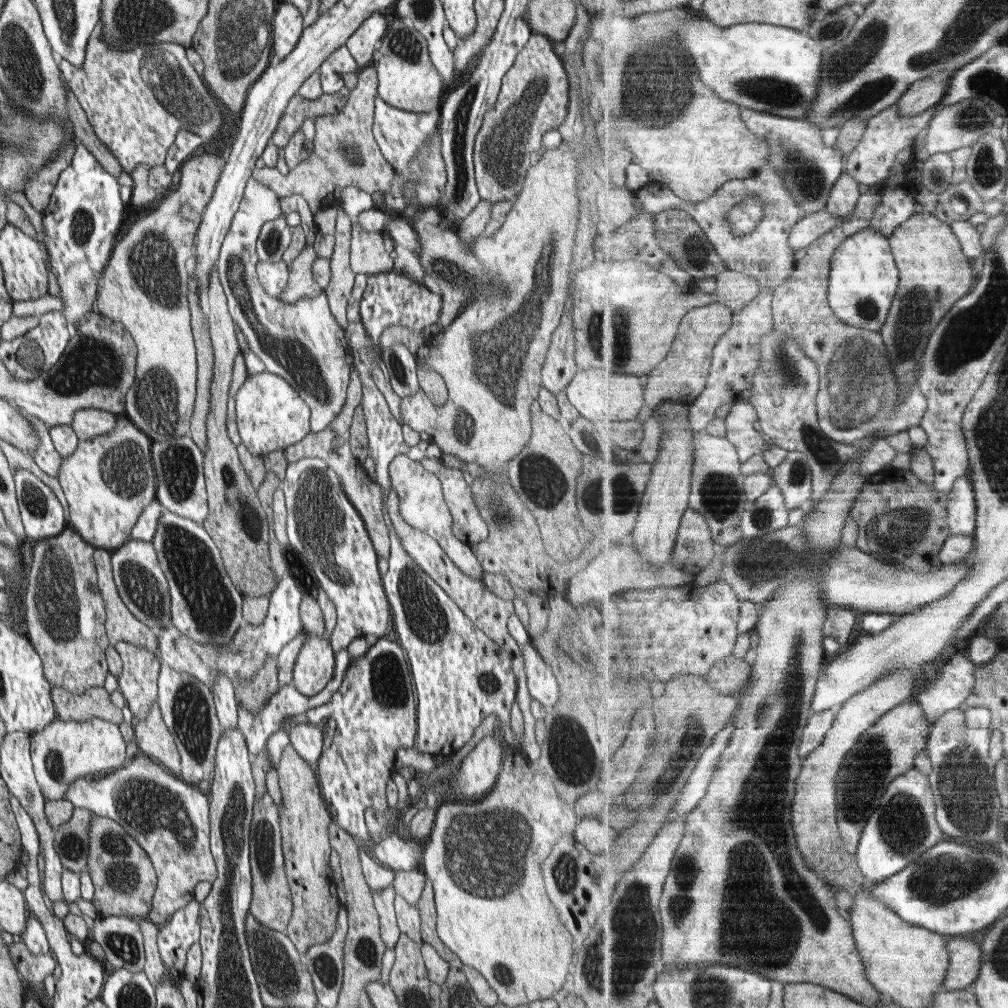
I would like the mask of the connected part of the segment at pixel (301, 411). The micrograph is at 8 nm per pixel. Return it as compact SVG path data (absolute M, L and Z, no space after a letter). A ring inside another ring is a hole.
M270 372L250 375L235 396L235 414L241 443L254 456L288 448L310 431L310 408L288 382Z

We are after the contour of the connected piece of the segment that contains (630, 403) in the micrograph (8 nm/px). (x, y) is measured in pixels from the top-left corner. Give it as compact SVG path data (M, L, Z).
M578 372L574 380L570 382L566 394L572 406L580 414L590 414L598 416L600 420L636 420L640 412L644 410L646 402L646 384L638 376L632 374L618 374L618 372L600 372L600 374L590 374L590 372Z

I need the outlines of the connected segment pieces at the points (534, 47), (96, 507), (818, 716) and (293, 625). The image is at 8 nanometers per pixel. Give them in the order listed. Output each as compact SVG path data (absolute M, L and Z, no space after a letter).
M533 30L531 38L523 46L523 49L517 54L513 66L510 67L508 72L506 72L506 74L502 77L501 91L498 95L496 104L484 115L484 122L478 131L478 135L475 137L473 164L475 166L475 181L477 182L477 189L480 192L481 198L485 198L485 200L492 203L505 199L512 202L517 198L523 187L523 180L525 179L526 170L531 165L530 162L534 162L534 160L529 160L530 156L534 156L534 158L536 158L536 154L540 152L540 148L543 148L541 143L542 138L544 138L544 134L548 134L550 129L557 129L557 127L564 122L564 118L566 118L567 107L573 99L572 84L573 78L571 72L566 69L566 66L563 64L563 59L554 53L554 49L552 49L549 42L549 38L544 36L540 31Z
M122 415L109 433L80 440L77 449L70 456L63 457L57 480L69 504L66 508L69 516L68 527L73 528L93 547L109 551L120 548L130 539L129 536L142 511L157 500L156 476L154 476L156 472L151 457L152 443L147 434Z
M838 709L815 712L808 723L803 738L803 744L800 746L803 758L809 757L809 754L818 750L827 739L829 732L833 729L838 717Z
M291 547L286 552L286 559L288 566L284 569L285 574L276 588L270 592L268 613L261 625L254 626L244 622L232 638L222 646L197 643L170 624L157 632L159 659L163 666L191 674L203 682L211 692L217 679L216 672L225 674L235 687L243 682L251 682L257 676L257 670L263 668L267 656L278 655L284 646L303 630L299 607L301 598L310 595L316 602L318 599L320 584L316 582L316 578L312 578L312 570L308 570L308 562L301 560Z

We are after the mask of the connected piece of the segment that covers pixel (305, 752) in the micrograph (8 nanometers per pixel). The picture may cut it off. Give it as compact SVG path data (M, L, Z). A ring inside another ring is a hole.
M290 723L288 736L290 746L309 764L315 765L326 748L324 740L324 725L312 725L309 723Z

